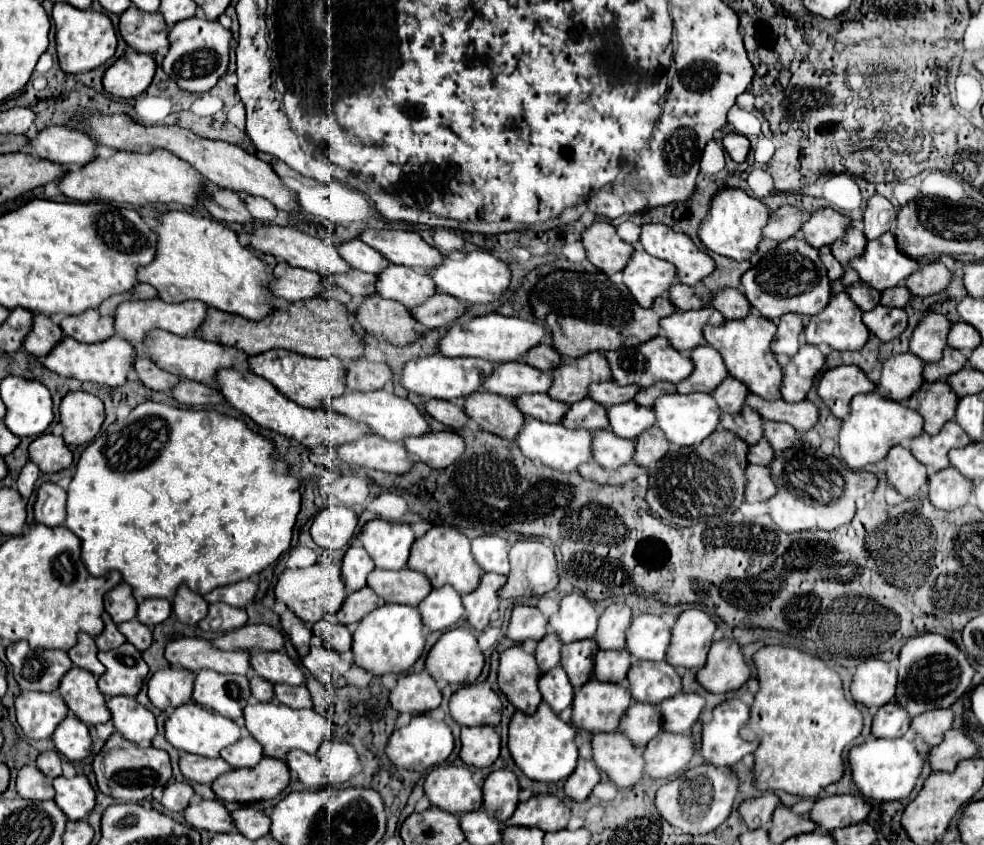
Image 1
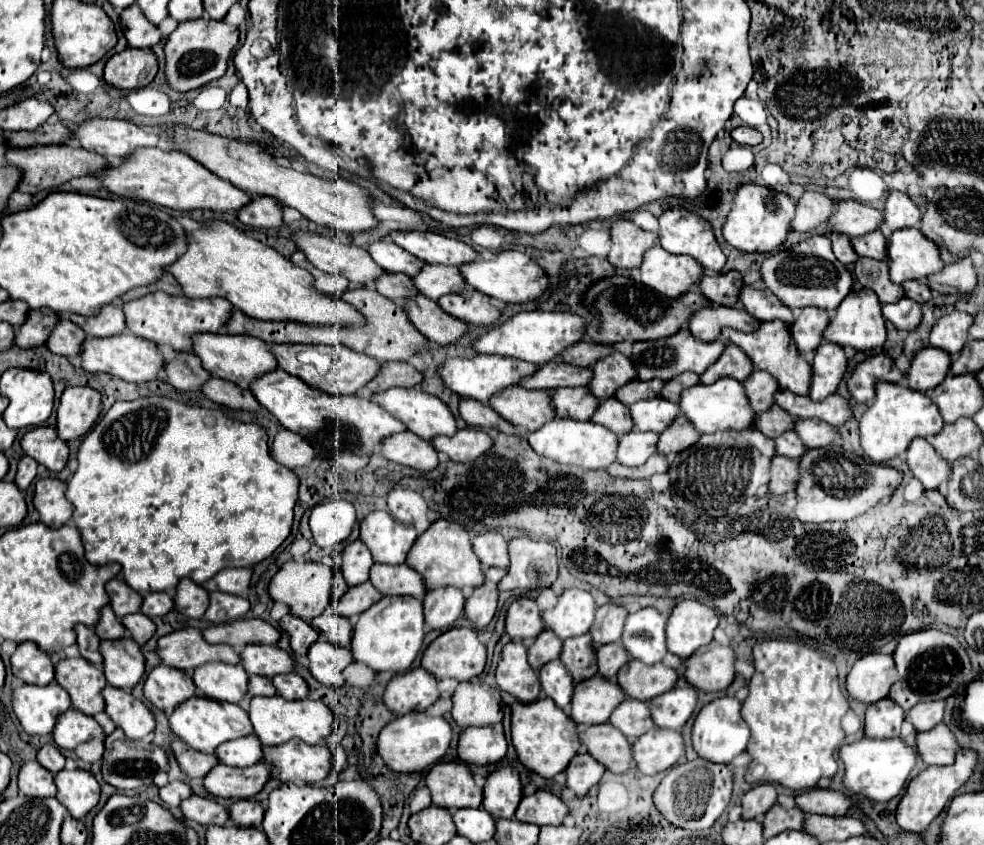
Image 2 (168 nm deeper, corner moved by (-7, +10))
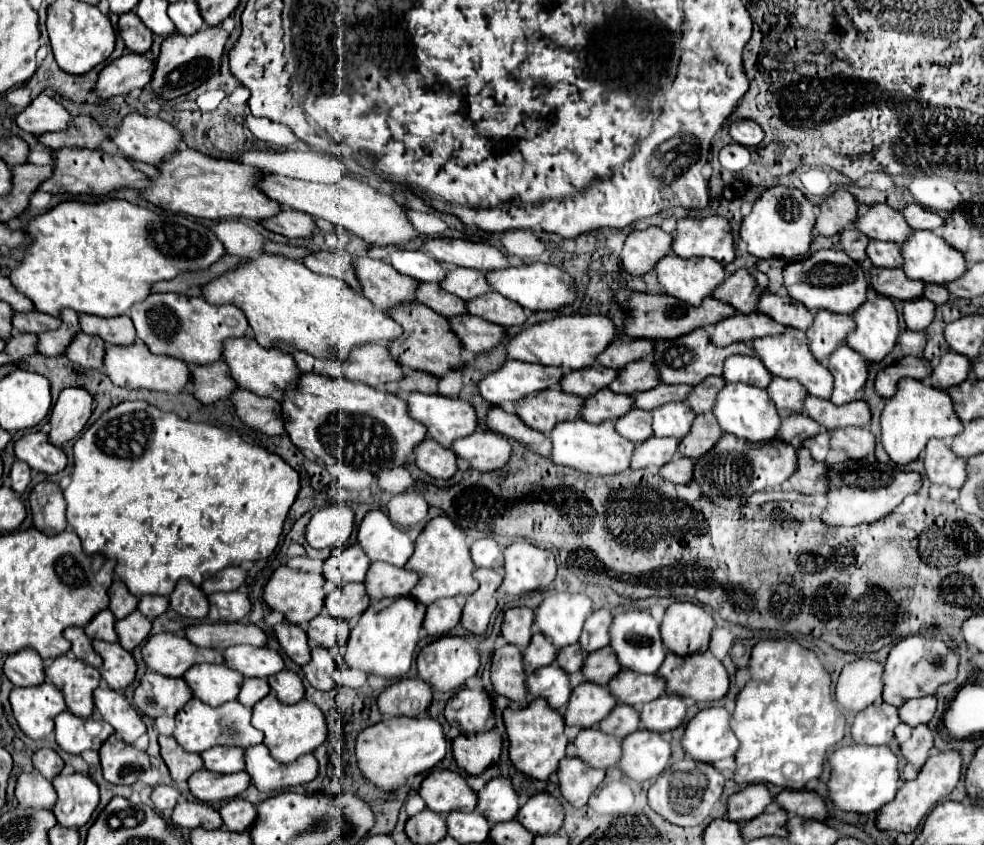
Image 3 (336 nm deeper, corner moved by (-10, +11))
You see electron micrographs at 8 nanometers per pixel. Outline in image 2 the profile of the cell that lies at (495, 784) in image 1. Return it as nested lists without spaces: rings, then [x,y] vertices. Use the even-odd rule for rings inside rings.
[[[510,766],[494,770],[484,784],[482,808],[488,810],[496,820],[512,818],[522,800],[522,786],[518,772]]]

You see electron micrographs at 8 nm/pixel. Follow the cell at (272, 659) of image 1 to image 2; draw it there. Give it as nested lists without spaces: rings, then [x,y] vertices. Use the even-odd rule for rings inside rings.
[[[252,644],[240,652],[240,664],[248,674],[272,678],[276,674],[292,672],[292,658],[278,646]]]

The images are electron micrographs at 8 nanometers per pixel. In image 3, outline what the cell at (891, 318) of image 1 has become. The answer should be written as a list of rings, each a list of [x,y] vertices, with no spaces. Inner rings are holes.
[[[925,297],[903,303],[903,319],[911,331],[925,331],[935,317],[935,305]]]

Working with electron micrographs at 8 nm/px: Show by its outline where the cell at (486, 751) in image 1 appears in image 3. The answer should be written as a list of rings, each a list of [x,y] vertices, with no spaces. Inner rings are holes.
[[[497,729],[471,735],[461,733],[453,739],[453,757],[457,765],[471,775],[479,775],[487,767],[495,765],[501,757],[501,749],[503,737]]]

